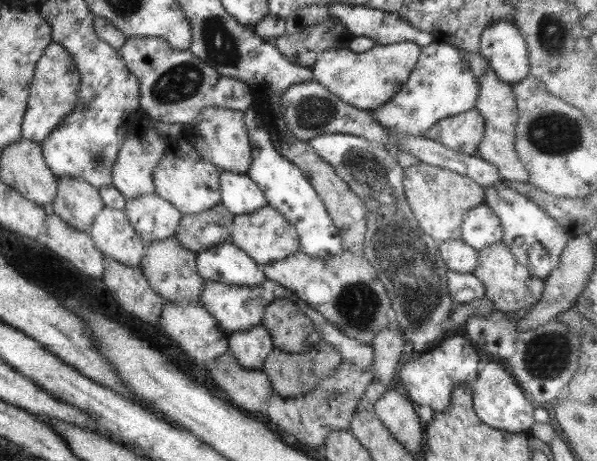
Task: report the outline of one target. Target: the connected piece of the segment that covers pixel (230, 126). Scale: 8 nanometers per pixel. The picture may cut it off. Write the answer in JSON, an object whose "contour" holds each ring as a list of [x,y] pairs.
{"contour":[[[207,106],[197,120],[184,124],[183,132],[184,138],[191,141],[200,157],[207,162],[212,162],[221,171],[246,174],[250,169],[252,148],[243,111]]]}

